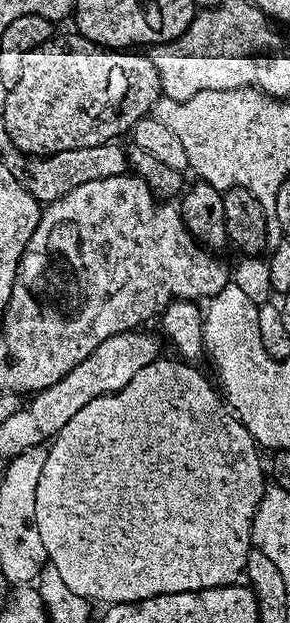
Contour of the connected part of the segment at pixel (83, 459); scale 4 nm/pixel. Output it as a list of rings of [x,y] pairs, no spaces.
[[[159,357],[157,362],[148,364],[148,368],[140,368],[140,372],[136,372],[136,376],[132,376],[132,380],[128,380],[128,384],[124,384],[124,388],[120,388],[120,392],[115,394],[105,394],[96,400],[92,400],[92,404],[84,404],[84,408],[80,408],[80,412],[76,412],[76,416],[72,416],[72,420],[68,420],[68,424],[64,424],[64,428],[60,428],[60,432],[55,434],[48,446],[48,460],[44,460],[44,472],[40,472],[40,484],[36,484],[36,528],[40,532],[40,540],[44,540],[44,548],[48,562],[55,566],[60,572],[60,577],[77,596],[82,596],[95,603],[101,604],[117,604],[119,602],[139,602],[140,600],[148,600],[156,596],[164,596],[165,594],[179,594],[180,592],[192,592],[193,590],[211,590],[217,586],[228,586],[237,583],[243,577],[246,569],[246,561],[252,549],[252,539],[250,537],[250,529],[254,523],[254,513],[258,511],[258,505],[262,499],[263,490],[267,489],[268,478],[262,475],[262,458],[260,447],[256,441],[255,435],[248,432],[248,428],[244,428],[244,424],[238,418],[234,417],[229,406],[226,405],[221,393],[216,389],[215,383],[210,382],[197,370],[197,365],[191,364],[189,361],[175,360]]]

